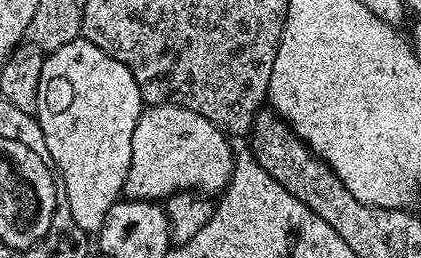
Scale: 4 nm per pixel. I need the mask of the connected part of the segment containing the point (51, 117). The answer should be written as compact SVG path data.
M78 39L67 43L63 47L59 47L45 57L45 62L39 75L39 95L37 96L37 108L35 110L35 125L38 130L41 128L41 137L45 140L43 149L47 154L48 160L52 162L56 172L61 174L63 183L66 184L67 201L70 204L70 217L73 217L75 223L88 235L100 233L103 227L103 219L107 219L107 211L111 211L111 207L122 196L125 180L127 179L127 171L131 167L131 139L135 135L135 123L141 117L142 108L141 92L131 75L131 71L127 71L127 67L123 67L123 63L119 63L111 55L99 51L99 47L95 47L95 43Z

